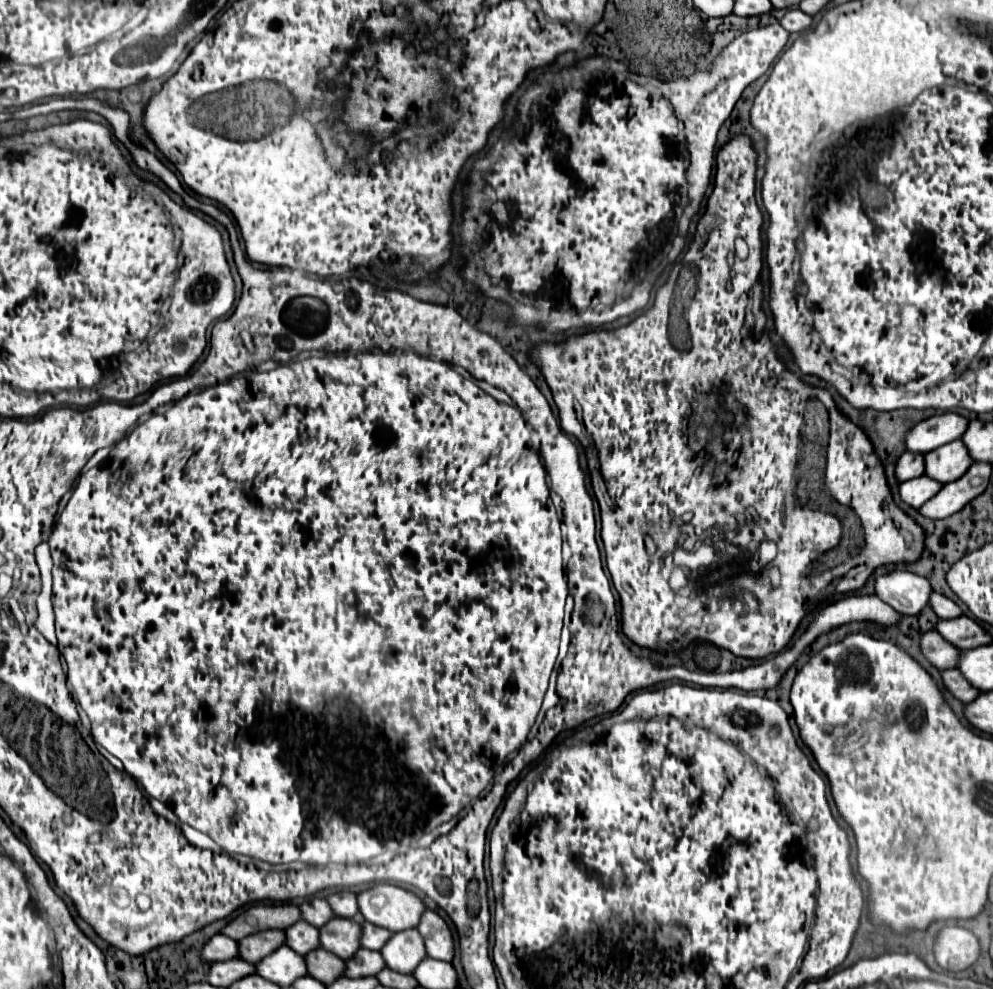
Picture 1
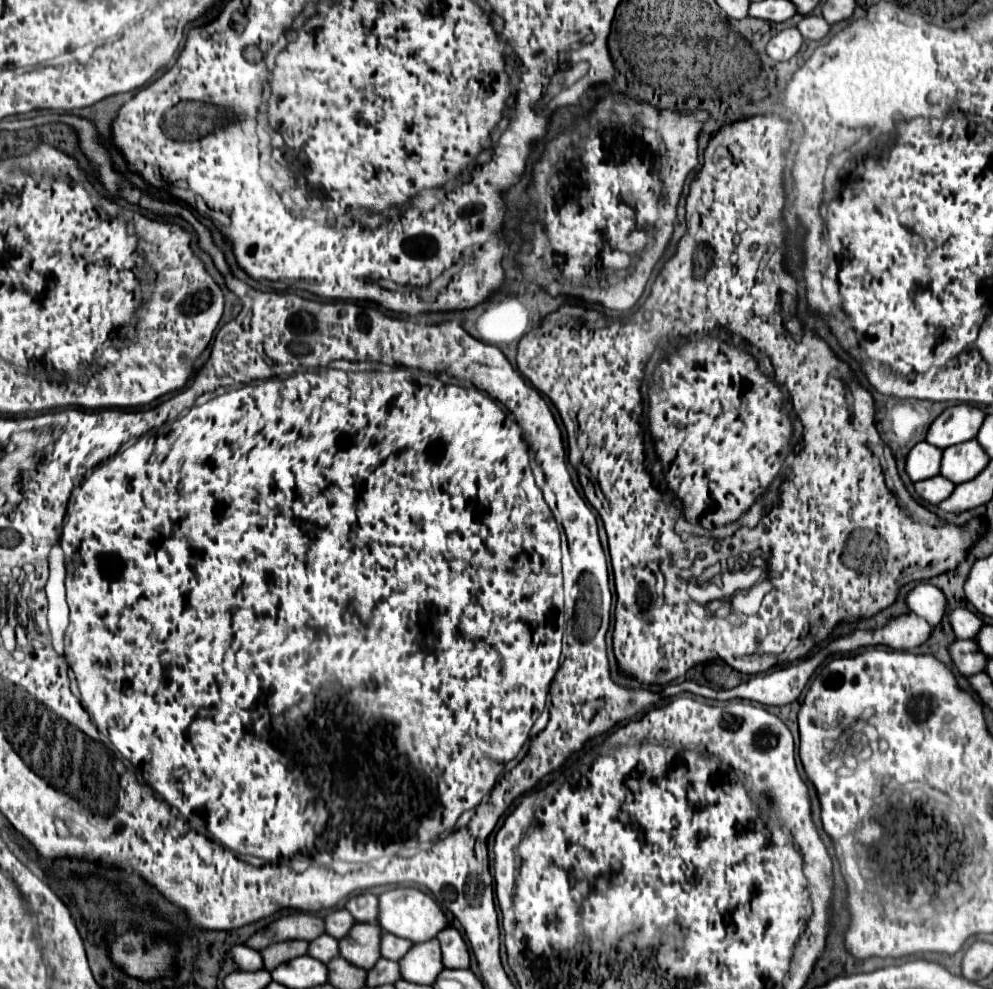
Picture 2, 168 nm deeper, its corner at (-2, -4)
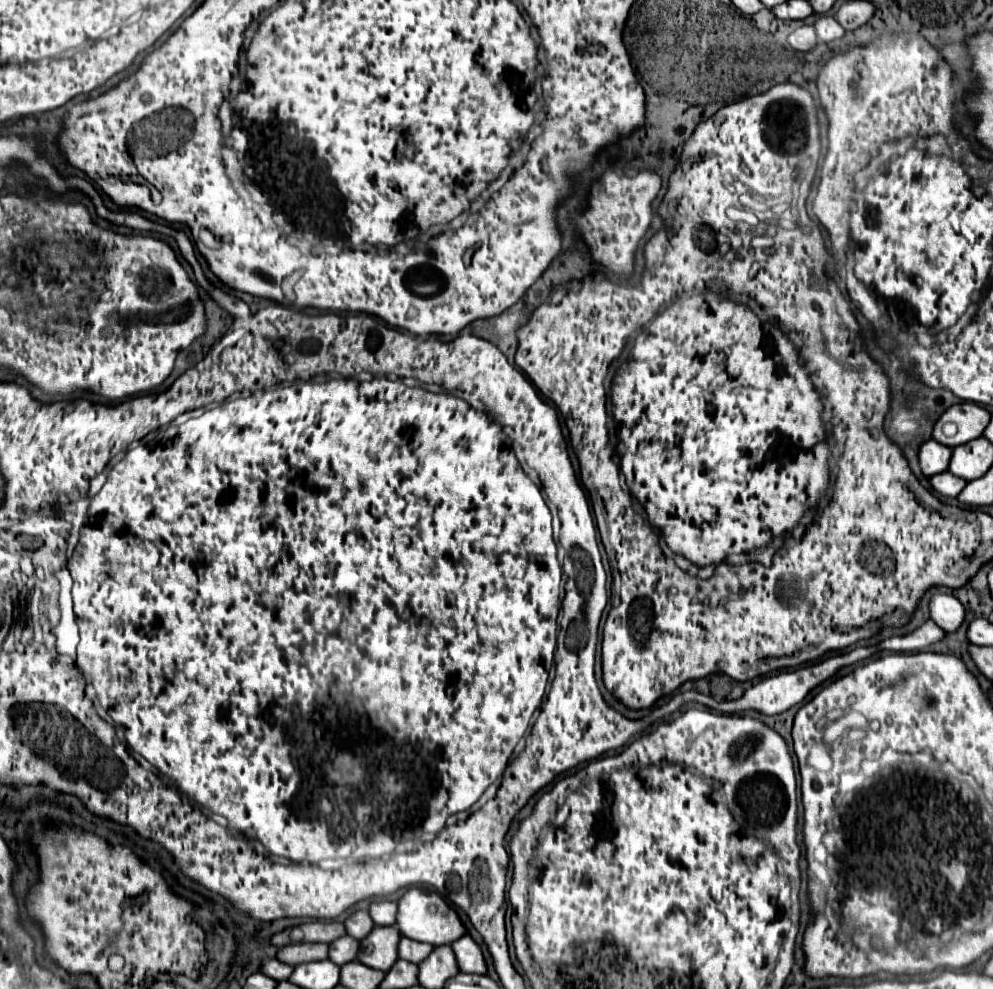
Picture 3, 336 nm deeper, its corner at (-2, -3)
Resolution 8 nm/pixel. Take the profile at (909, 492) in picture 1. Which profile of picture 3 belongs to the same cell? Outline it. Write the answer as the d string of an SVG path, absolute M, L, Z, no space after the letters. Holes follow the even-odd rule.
M944 471L944 473L932 475L930 477L930 485L932 485L932 489L936 493L940 493L944 497L956 497L964 489L966 481L956 477L956 475L952 475L952 473L948 473L948 471Z

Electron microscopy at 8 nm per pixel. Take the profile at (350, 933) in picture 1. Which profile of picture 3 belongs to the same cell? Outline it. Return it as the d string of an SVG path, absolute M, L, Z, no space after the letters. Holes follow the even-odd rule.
M374 927L364 941L360 941L360 951L358 951L358 961L374 967L378 971L388 971L396 957L396 947L398 947L400 931L396 927Z

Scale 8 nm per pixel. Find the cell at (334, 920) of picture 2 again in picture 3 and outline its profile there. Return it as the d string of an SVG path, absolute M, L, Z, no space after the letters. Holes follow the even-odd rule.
M356 911L344 921L344 927L346 927L346 933L350 937L364 939L368 935L368 931L374 927L374 923L366 911Z

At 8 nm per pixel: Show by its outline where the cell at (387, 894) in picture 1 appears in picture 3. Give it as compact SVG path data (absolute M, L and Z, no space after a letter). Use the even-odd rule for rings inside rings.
M410 887L398 901L398 913L396 913L396 927L400 929L400 933L408 939L414 941L424 941L424 943L432 943L432 945L450 945L452 941L456 941L458 937L462 937L466 933L464 925L460 923L456 911L452 907L446 905L446 901L432 891L424 891L418 887Z

